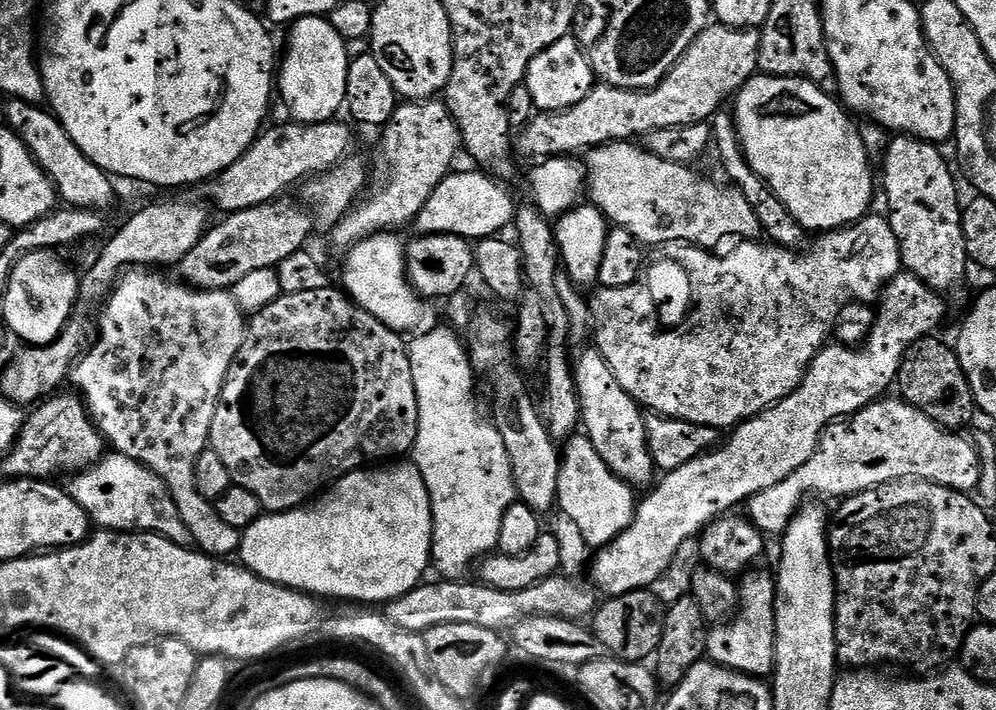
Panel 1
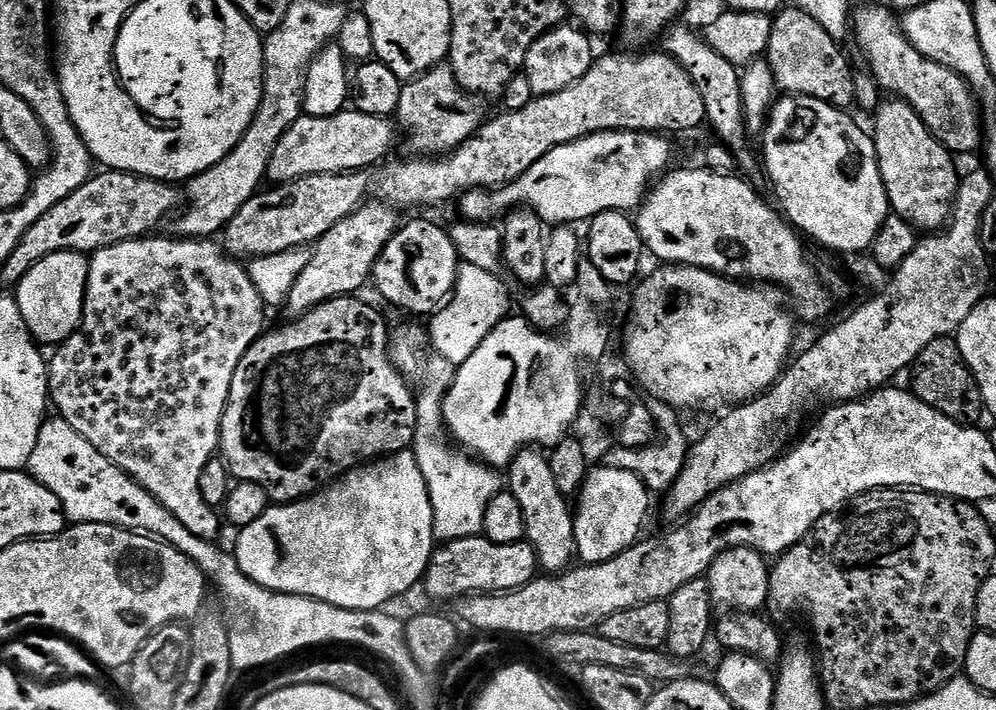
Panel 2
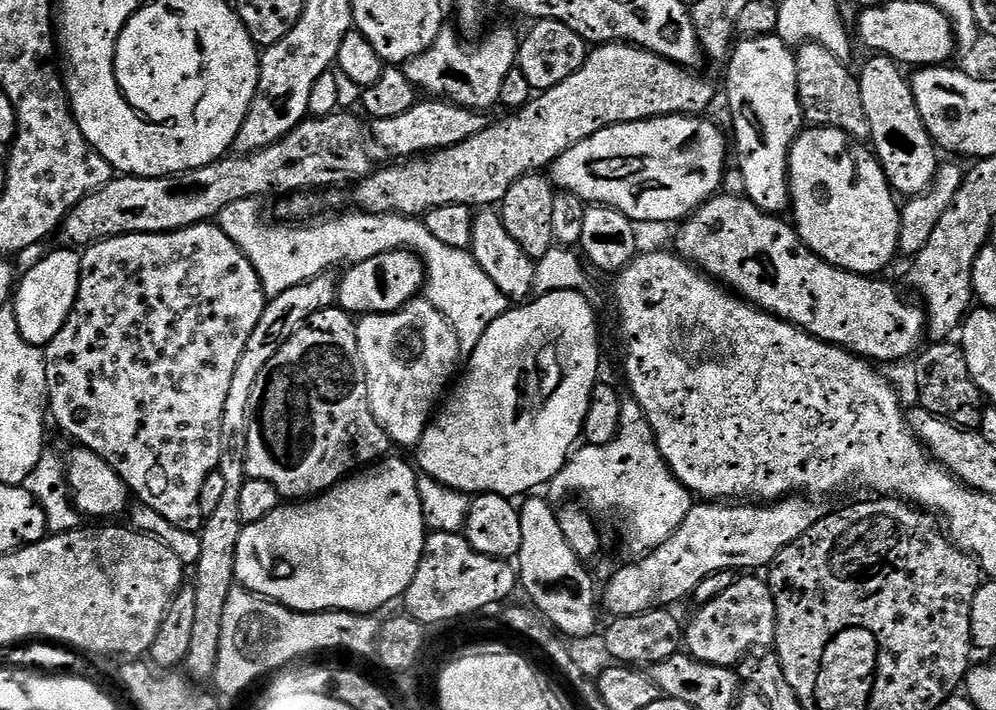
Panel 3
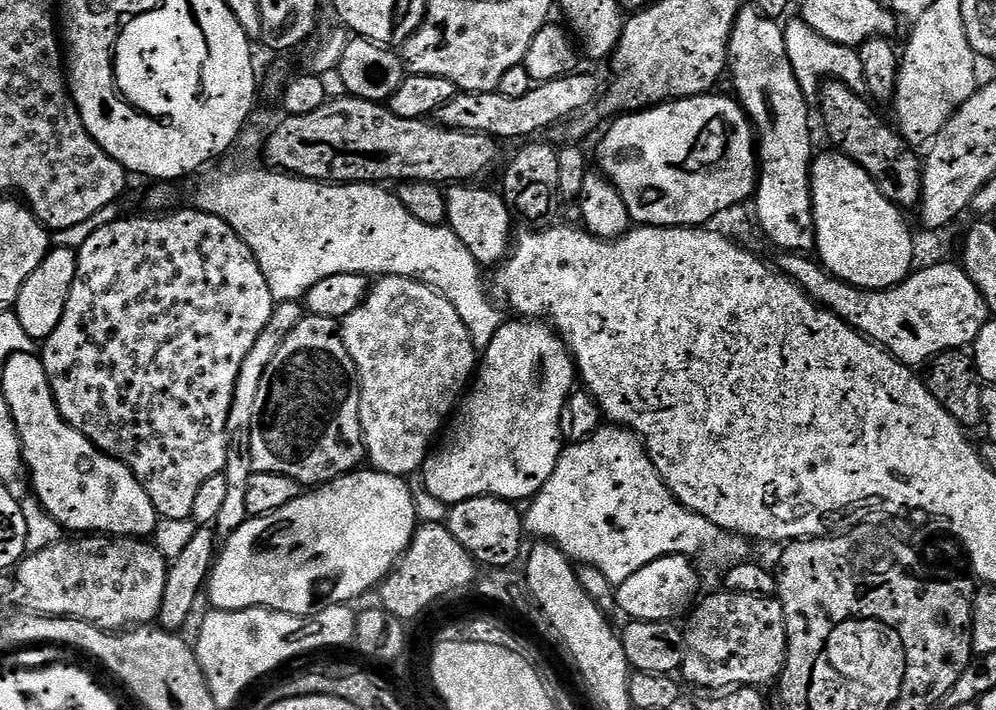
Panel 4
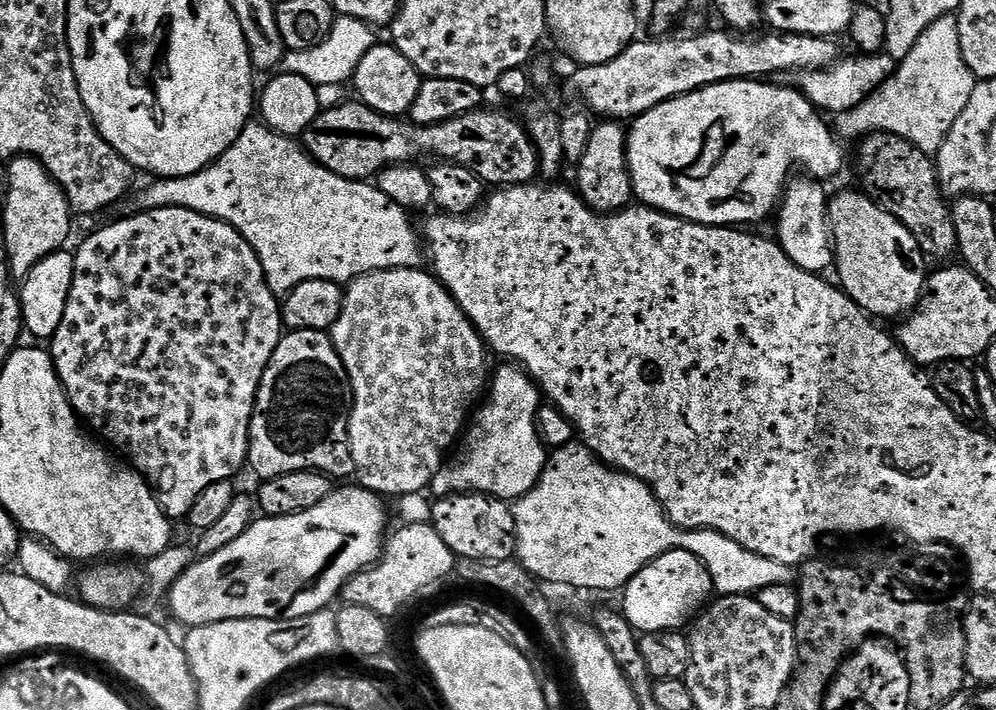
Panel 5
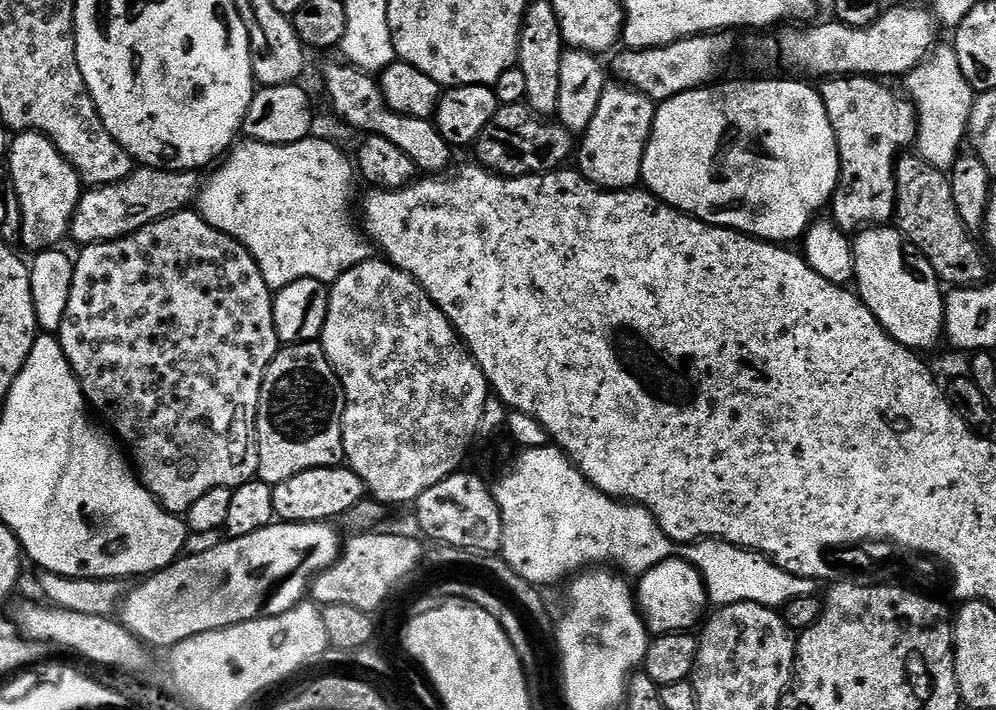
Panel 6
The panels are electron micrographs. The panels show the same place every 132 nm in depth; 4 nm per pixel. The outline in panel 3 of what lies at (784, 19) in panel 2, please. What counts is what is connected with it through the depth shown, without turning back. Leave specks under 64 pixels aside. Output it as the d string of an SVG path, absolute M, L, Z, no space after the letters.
M802 44L795 49L796 69L798 70L798 98L800 108L804 112L804 119L809 125L818 128L837 128L854 138L868 136L868 119L866 106L862 106L862 90L855 71L851 72L845 61L837 58L826 46L821 44Z

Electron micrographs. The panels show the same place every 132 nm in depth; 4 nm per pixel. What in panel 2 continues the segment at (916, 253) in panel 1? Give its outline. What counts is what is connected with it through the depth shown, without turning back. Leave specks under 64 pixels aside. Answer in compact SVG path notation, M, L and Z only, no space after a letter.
M888 98L881 103L874 113L876 119L876 157L882 174L882 182L886 186L889 209L900 216L917 230L932 234L947 225L952 214L952 203L956 201L956 191L960 185L961 177L956 176L956 164L953 153L949 152L943 144L936 141L936 137L918 118L918 114L906 101L899 98Z

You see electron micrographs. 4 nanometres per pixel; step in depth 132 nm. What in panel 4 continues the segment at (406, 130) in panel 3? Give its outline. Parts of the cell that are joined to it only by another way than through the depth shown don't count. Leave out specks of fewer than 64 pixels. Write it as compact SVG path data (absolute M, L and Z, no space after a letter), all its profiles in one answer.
M573 74L551 80L545 84L536 84L529 92L522 94L522 98L506 98L500 91L494 92L462 92L457 91L446 106L442 106L438 113L439 123L446 128L466 130L467 132L481 132L487 136L495 136L497 141L520 140L532 138L535 132L544 132L547 128L555 129L569 118L575 117L583 108L597 103L600 84L592 76Z

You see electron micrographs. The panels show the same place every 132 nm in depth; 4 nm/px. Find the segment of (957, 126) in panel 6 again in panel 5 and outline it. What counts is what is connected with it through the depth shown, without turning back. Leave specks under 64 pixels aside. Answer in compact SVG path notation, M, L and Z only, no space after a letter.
M956 16L938 18L934 26L927 28L918 38L914 50L899 61L896 76L888 76L884 87L874 90L861 104L834 116L834 132L841 141L859 141L869 132L889 132L910 142L918 150L935 154L946 142L958 114L966 110L970 94L978 83L972 75L966 58L962 58L962 46L958 34Z

